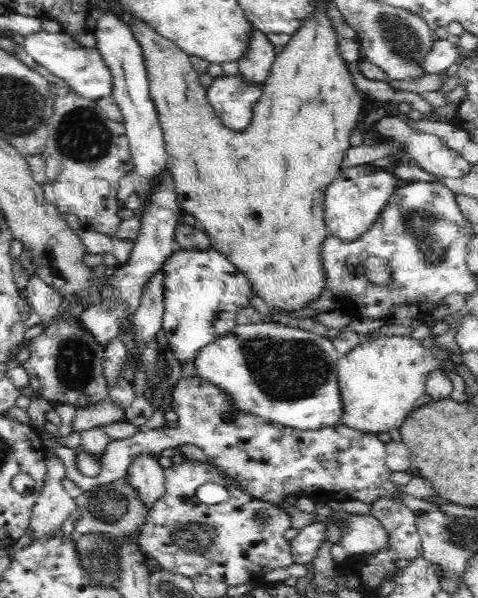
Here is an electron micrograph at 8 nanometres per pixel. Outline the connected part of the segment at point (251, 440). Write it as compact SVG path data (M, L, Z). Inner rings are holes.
M196 372L192 378L181 377L173 387L171 405L178 414L175 427L164 427L154 434L145 429L126 439L110 440L102 455L102 471L98 477L81 474L75 462L75 451L57 441L53 434L42 430L45 449L63 460L66 477L84 493L125 478L127 469L140 454L158 455L166 449L177 451L181 444L193 443L203 450L220 476L229 476L243 486L245 493L271 504L286 504L287 496L310 498L321 504L327 504L331 499L373 504L388 496L396 502L406 495L392 481L393 471L385 460L386 443L375 433L365 433L339 424L321 429L297 430L263 421L250 413L237 411L232 406L230 395L201 379Z

